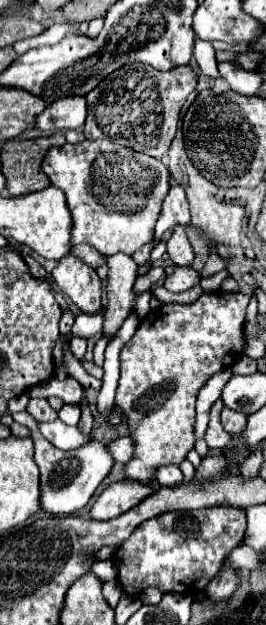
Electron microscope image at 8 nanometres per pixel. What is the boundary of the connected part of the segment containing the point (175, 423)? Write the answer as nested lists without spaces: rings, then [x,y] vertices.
[[[213,291],[203,293],[197,301],[189,305],[159,305],[147,313],[139,323],[131,341],[121,349],[121,379],[115,395],[115,405],[125,415],[129,425],[129,435],[133,439],[135,451],[125,463],[125,479],[143,485],[157,485],[157,469],[163,465],[179,465],[187,453],[195,447],[195,399],[199,389],[207,379],[225,367],[225,361],[235,363],[243,355],[245,347],[245,311],[249,305],[249,295]]]

